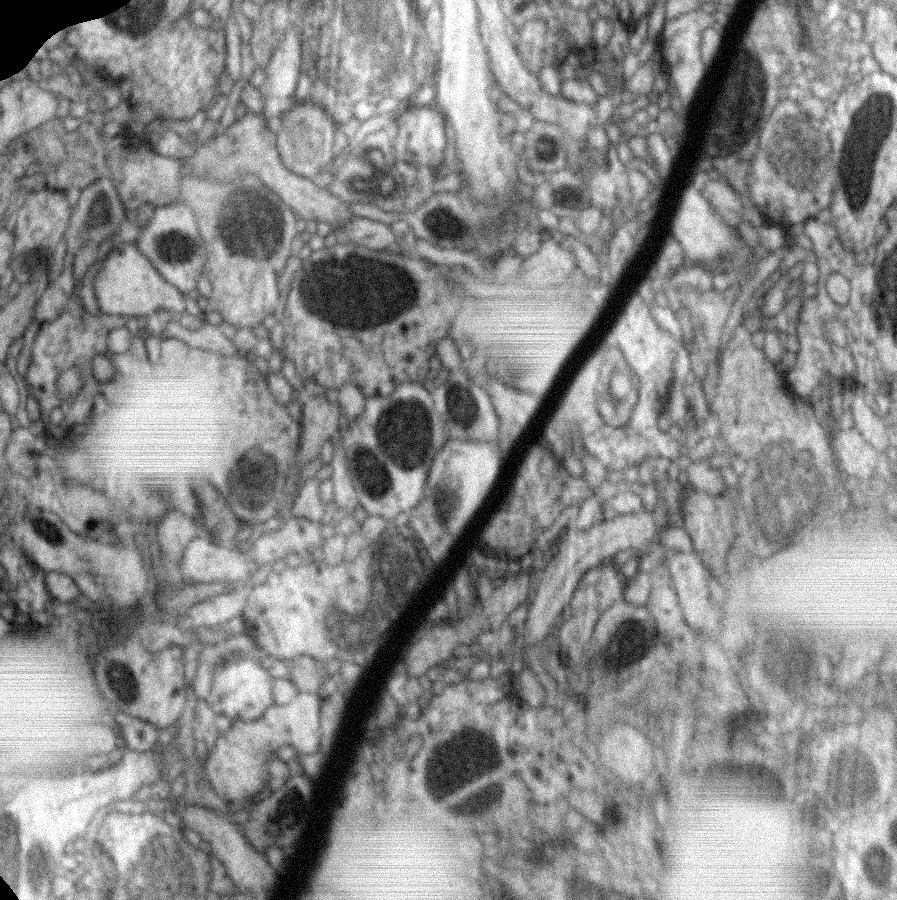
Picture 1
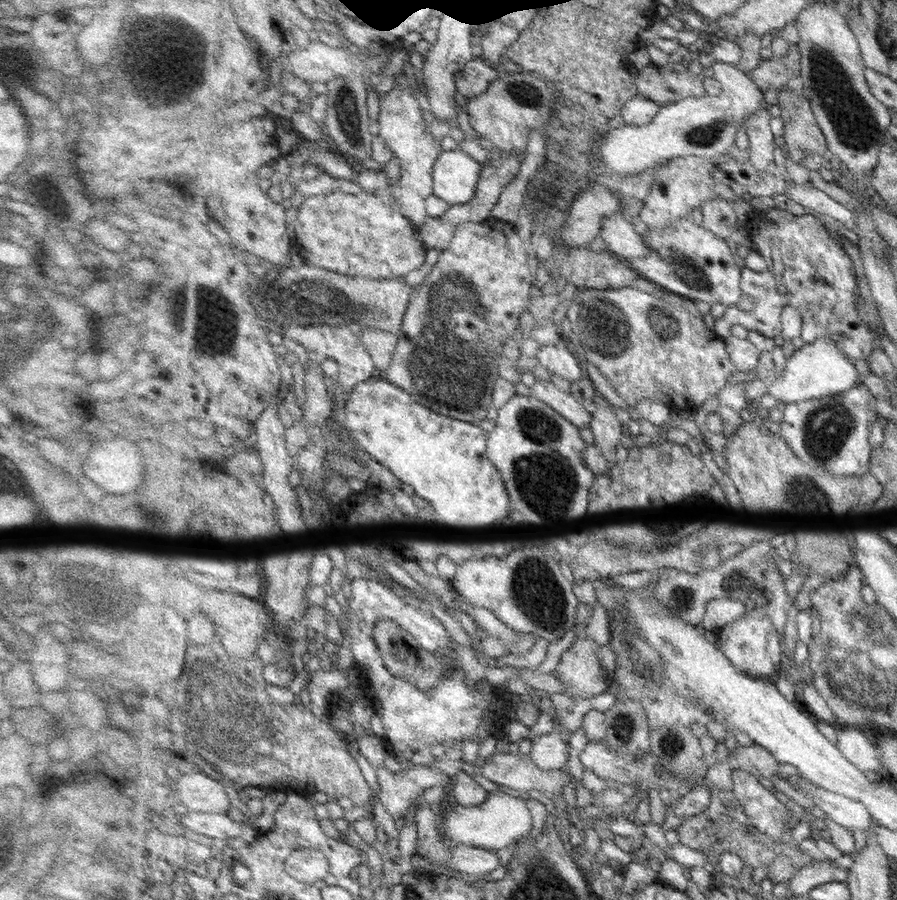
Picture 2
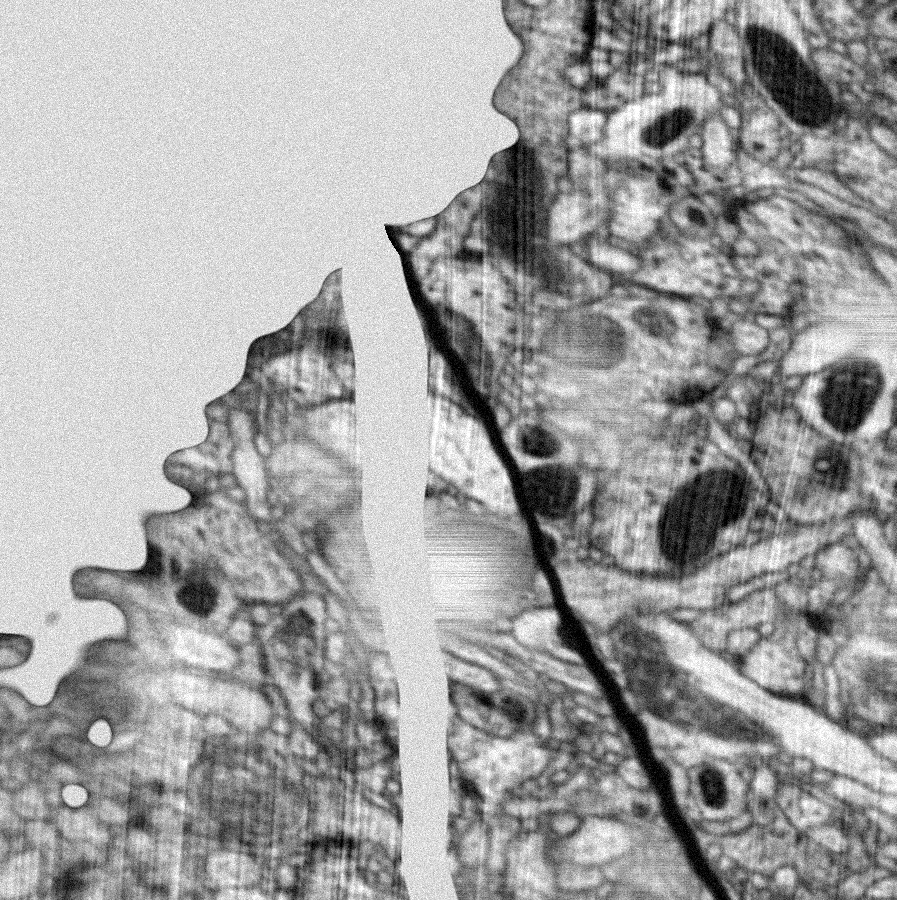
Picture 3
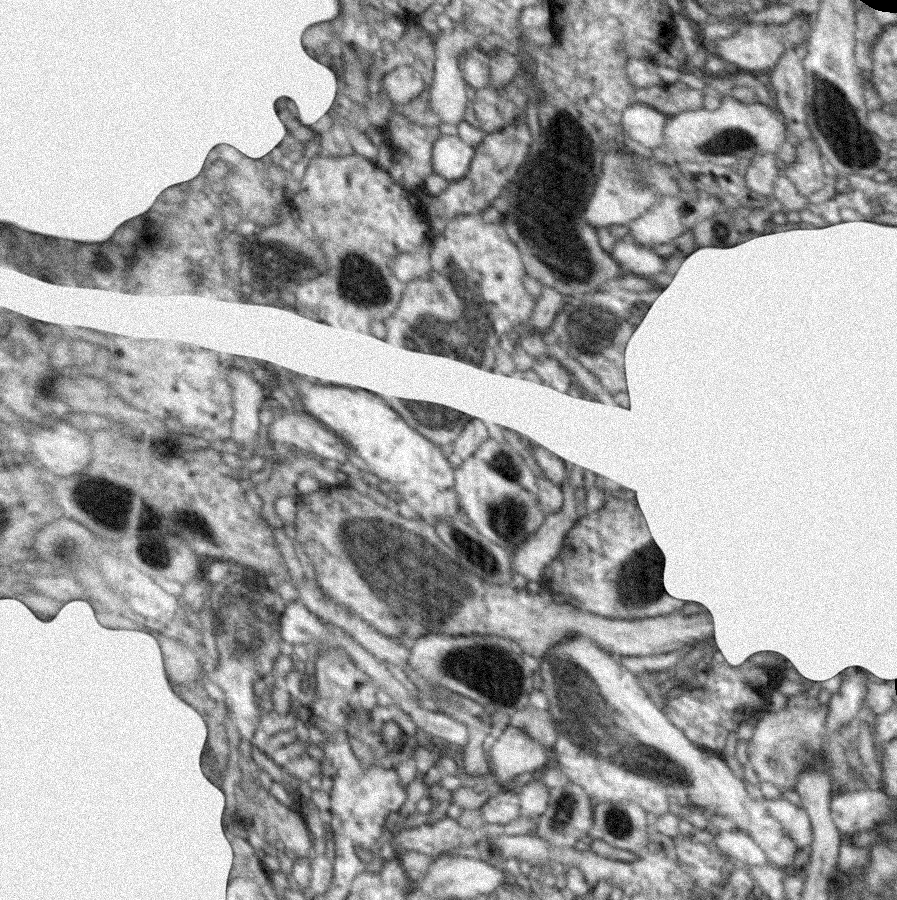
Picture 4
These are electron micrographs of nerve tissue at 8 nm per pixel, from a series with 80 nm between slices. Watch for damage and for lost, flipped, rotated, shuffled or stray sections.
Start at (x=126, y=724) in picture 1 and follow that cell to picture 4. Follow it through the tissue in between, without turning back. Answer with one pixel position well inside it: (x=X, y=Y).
(x=476, y=64)

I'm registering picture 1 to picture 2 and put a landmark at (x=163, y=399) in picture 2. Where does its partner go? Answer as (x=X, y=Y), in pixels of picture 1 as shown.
(x=555, y=762)

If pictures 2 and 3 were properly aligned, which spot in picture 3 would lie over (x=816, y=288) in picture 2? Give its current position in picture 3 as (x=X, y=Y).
(x=810, y=264)

